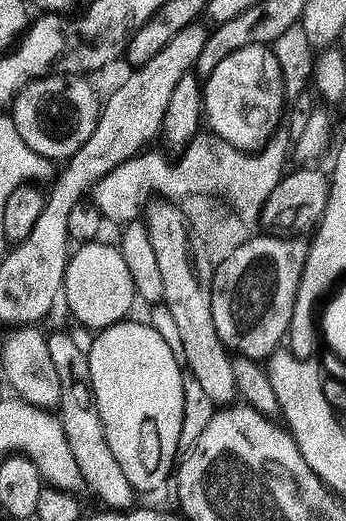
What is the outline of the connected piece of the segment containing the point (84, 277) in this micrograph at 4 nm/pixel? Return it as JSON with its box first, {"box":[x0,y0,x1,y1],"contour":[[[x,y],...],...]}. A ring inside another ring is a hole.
{"box":[63,241,138,331],"contour":[[[104,241],[87,242],[75,250],[66,269],[63,294],[73,315],[93,331],[121,324],[131,311],[133,301],[138,298],[135,280],[121,250],[104,244]]]}

